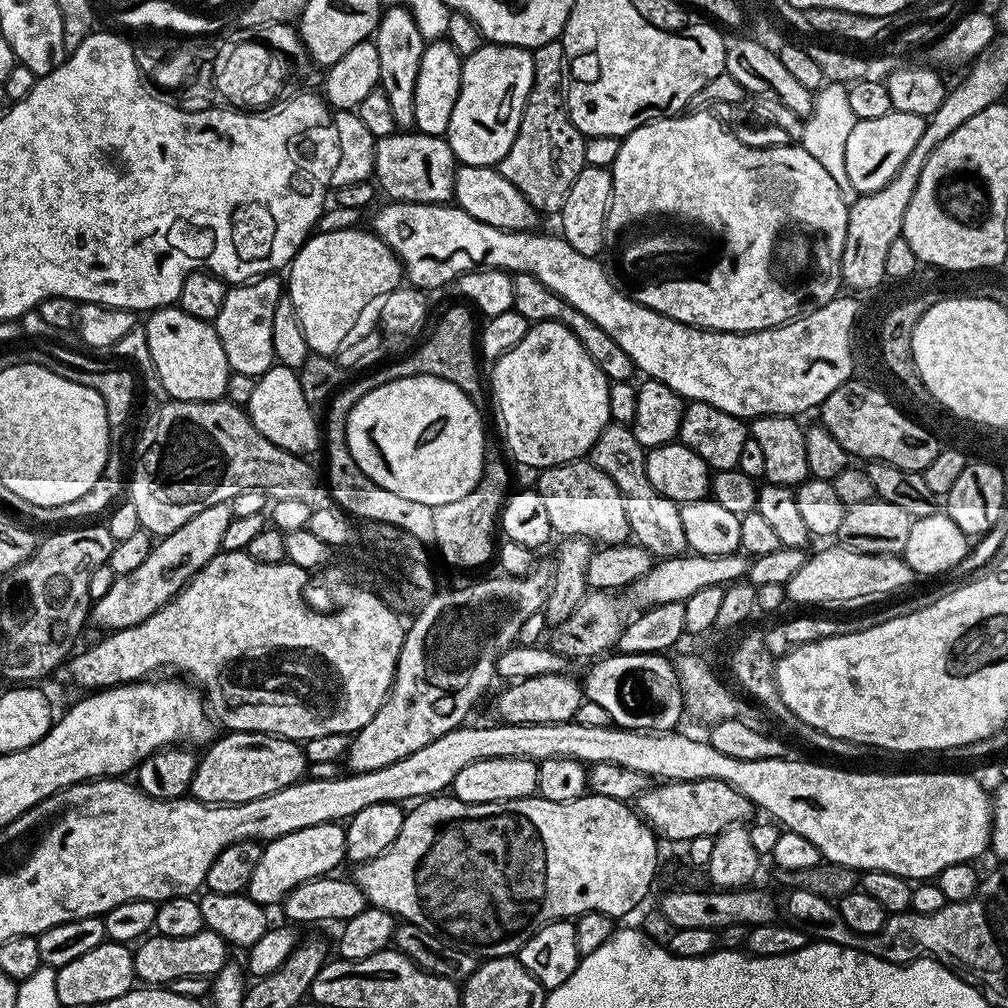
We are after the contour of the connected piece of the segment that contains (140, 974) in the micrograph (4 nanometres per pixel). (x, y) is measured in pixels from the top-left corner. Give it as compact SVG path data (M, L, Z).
M203 928L190 937L174 938L159 934L145 937L133 951L137 979L148 986L168 986L182 977L213 977L227 964L230 953L220 935Z

